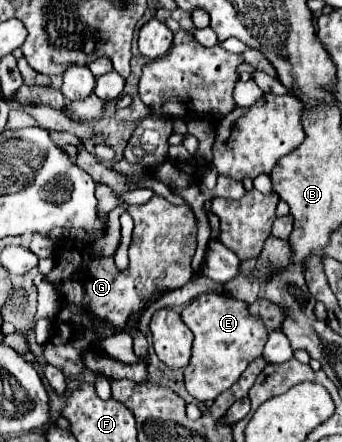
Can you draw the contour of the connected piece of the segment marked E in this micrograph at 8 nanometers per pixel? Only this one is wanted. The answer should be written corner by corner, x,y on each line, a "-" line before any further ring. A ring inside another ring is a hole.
200,294
180,314
192,330
192,358
184,368
186,390
200,402
214,400
224,390
232,388
248,364
262,356
268,332
258,314
250,314
248,304
224,294

